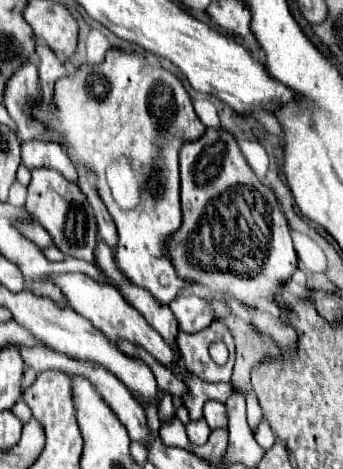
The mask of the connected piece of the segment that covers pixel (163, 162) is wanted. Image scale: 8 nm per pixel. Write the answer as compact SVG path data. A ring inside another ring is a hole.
M112 48L108 50L106 60L102 64L84 66L74 74L58 80L54 92L54 108L50 112L46 112L42 106L36 106L32 114L34 118L42 120L52 134L56 134L58 142L64 144L64 148L74 158L74 162L78 164L82 162L86 168L90 168L96 174L96 188L100 192L100 198L104 200L118 228L118 246L114 248L114 262L118 262L122 274L126 274L126 278L130 278L130 282L134 282L136 286L150 290L150 294L156 298L158 304L169 305L178 296L178 292L192 286L188 280L176 276L170 258L166 258L164 254L166 238L172 232L176 232L182 224L178 150L184 142L198 140L206 130L192 108L192 100L184 84L162 66L152 66L148 64L146 58L136 56L134 52ZM118 156L126 156L130 160L140 186L140 202L130 210L124 210L114 202L106 180L106 168L112 162L116 162Z

